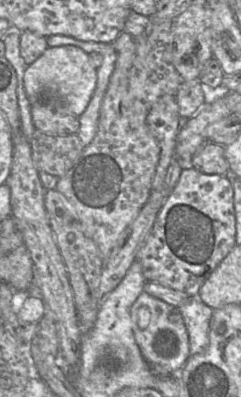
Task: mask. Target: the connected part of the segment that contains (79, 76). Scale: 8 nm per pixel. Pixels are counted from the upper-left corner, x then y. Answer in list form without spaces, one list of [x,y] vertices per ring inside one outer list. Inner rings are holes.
[[[62,45],[48,47],[38,59],[26,67],[23,83],[30,104],[38,102],[45,93],[51,92],[58,98],[65,112],[79,117],[88,106],[96,88],[97,71],[90,62],[89,54],[77,46]]]

